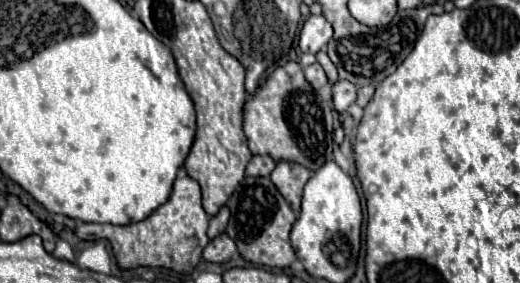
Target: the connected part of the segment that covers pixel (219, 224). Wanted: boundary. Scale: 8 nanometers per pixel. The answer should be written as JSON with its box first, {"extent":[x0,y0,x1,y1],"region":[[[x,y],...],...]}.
{"extent":[208,207,230,239],"region":[[[224,207],[216,217],[210,219],[210,231],[208,231],[210,239],[214,239],[214,237],[218,237],[218,235],[224,233],[224,229],[228,225],[228,217],[230,217],[230,211],[228,211],[228,207]]]}

